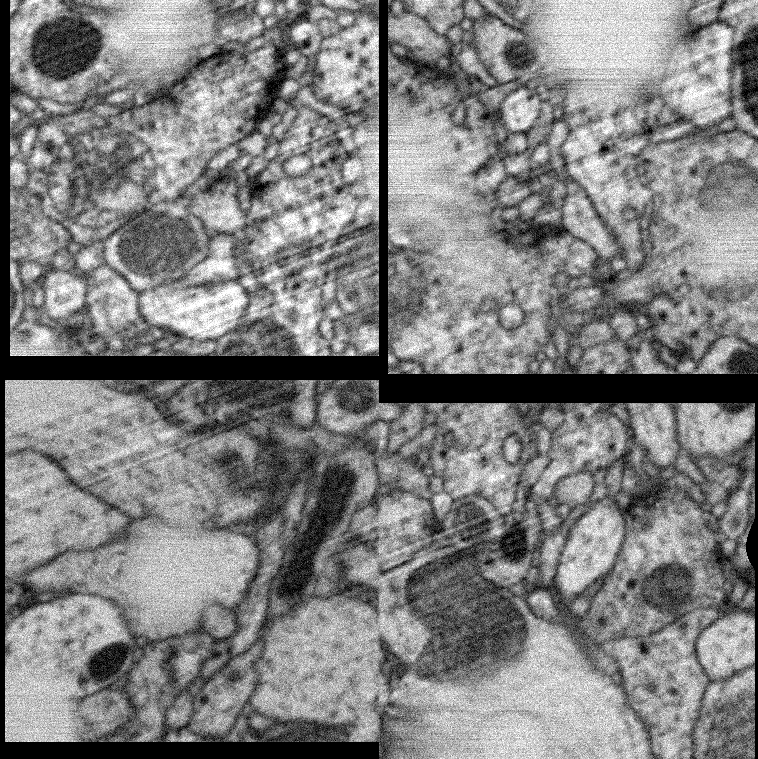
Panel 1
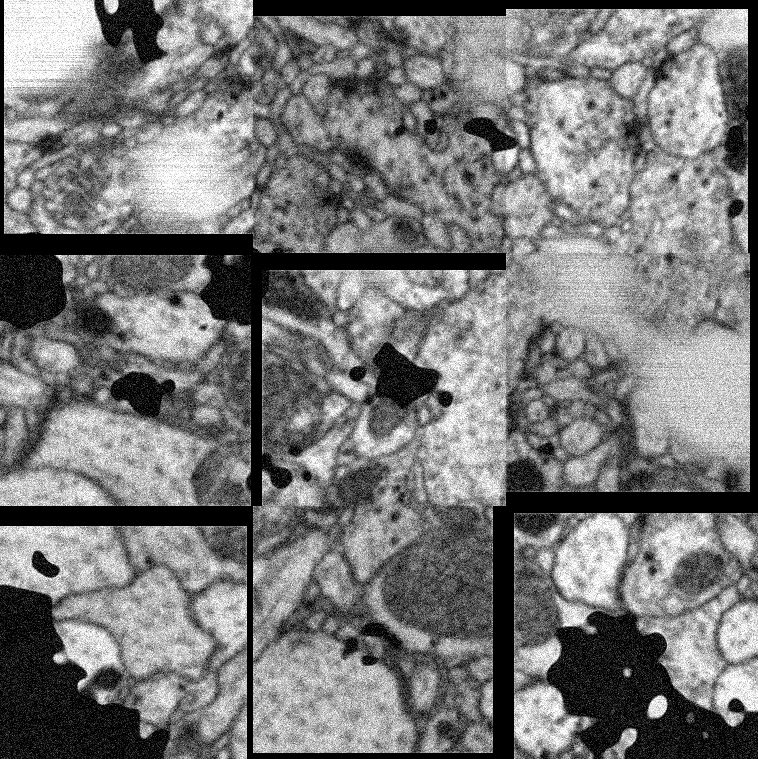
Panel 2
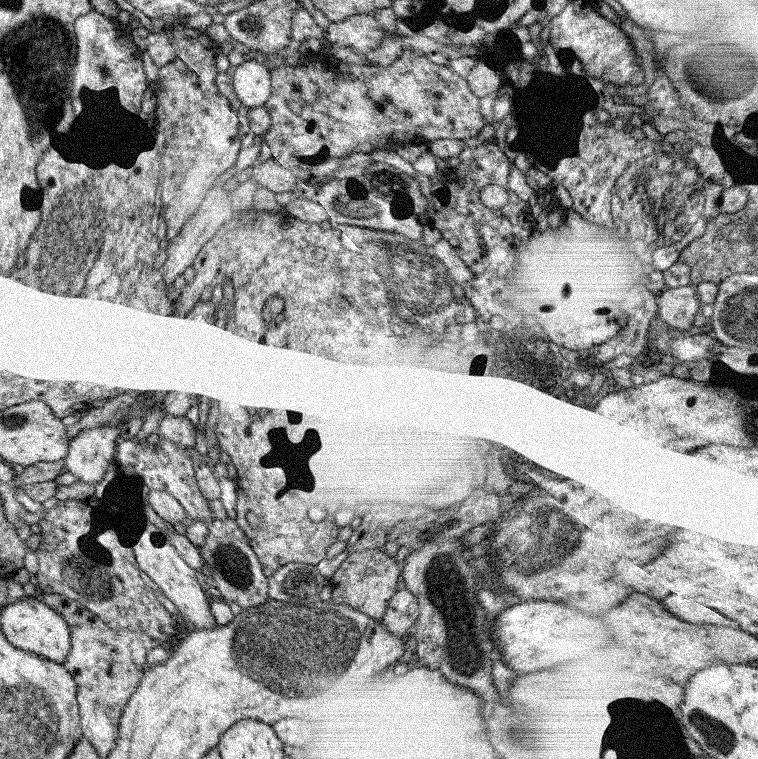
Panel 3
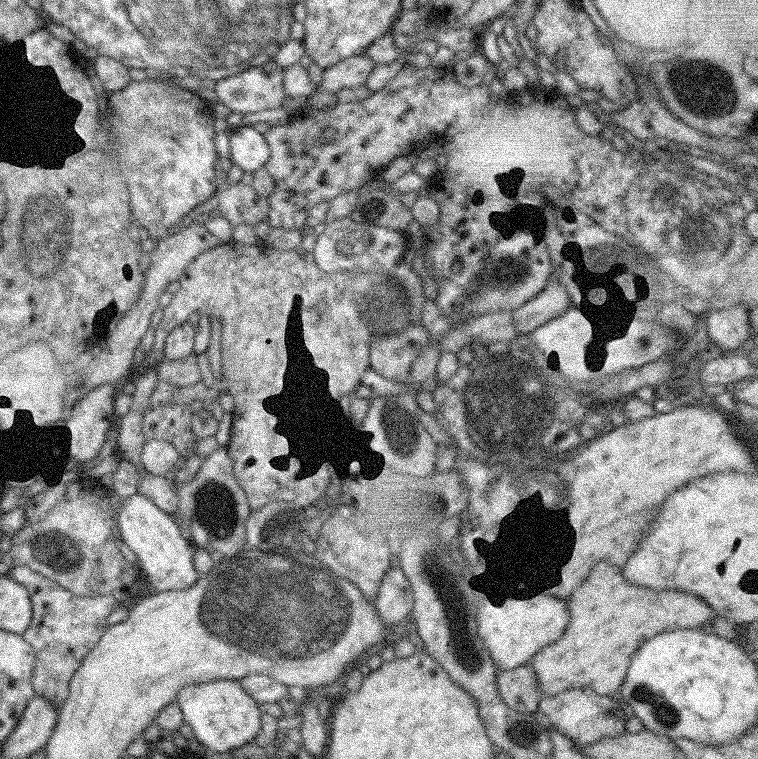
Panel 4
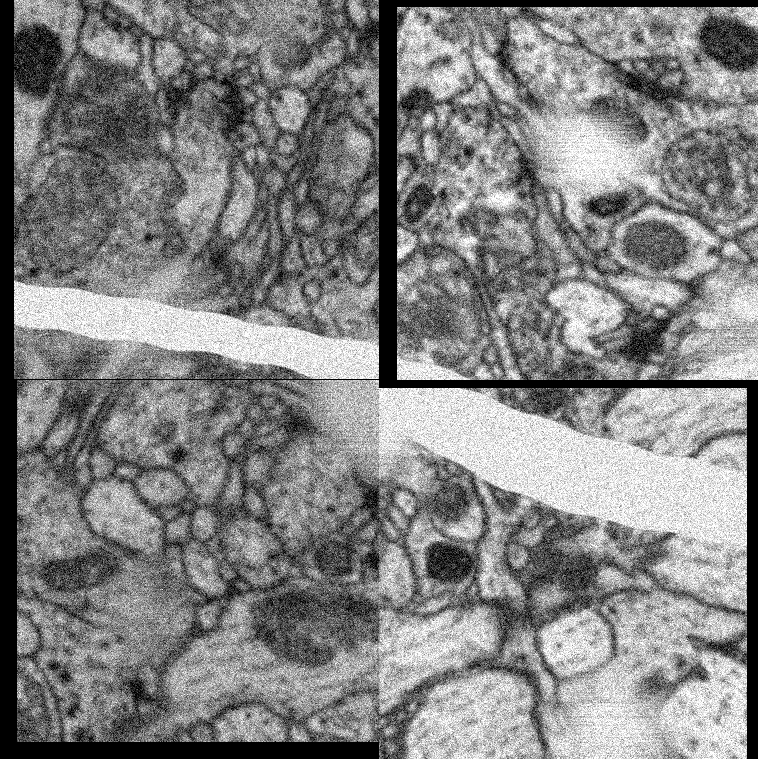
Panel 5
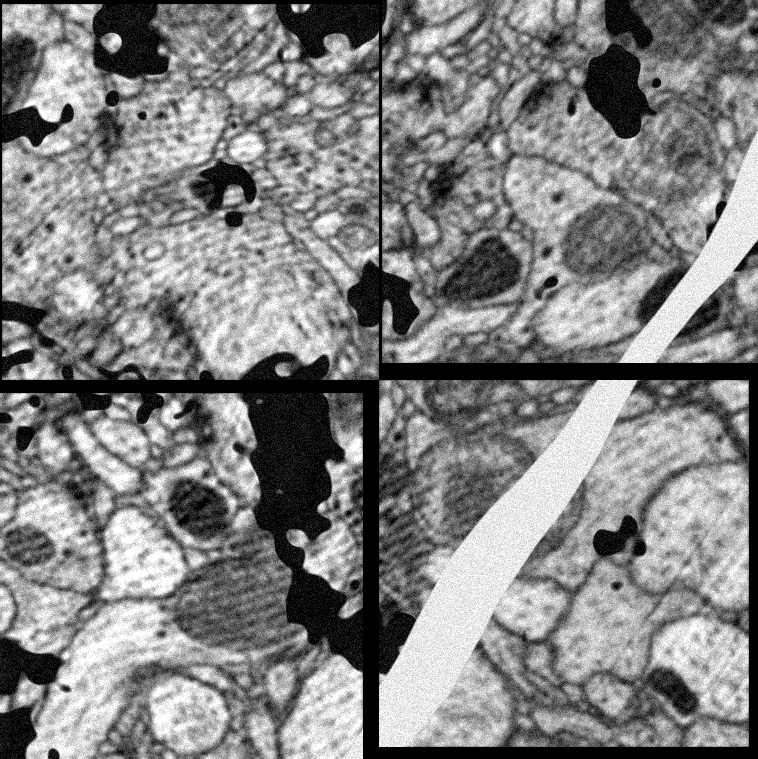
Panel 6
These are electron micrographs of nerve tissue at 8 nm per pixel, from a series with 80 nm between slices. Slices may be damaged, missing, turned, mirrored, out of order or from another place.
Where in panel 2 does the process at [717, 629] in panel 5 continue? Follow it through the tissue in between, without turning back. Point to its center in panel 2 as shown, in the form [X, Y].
[150, 618]

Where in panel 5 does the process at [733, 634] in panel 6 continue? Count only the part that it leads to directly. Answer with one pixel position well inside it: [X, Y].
[721, 721]

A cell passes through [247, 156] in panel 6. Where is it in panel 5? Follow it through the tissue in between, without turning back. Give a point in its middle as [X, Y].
[290, 109]

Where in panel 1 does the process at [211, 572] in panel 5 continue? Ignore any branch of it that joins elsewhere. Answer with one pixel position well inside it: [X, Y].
[548, 551]

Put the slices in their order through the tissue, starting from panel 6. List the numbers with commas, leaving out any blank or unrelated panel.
6, 2, 4, 3, 1, 5

